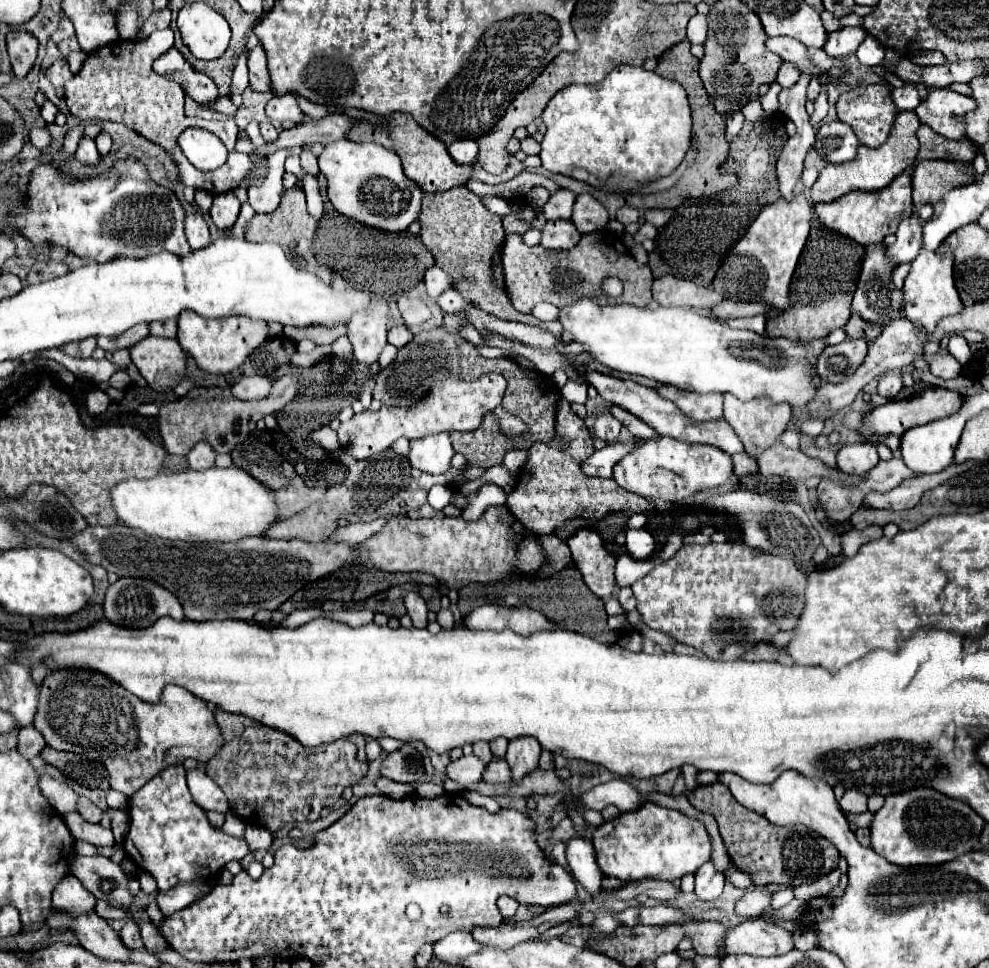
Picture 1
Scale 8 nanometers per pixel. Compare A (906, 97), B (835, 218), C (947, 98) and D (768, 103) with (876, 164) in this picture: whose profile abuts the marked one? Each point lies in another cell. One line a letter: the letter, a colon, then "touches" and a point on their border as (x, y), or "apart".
A: touches (906, 110)
B: touches (865, 190)
C: touches (918, 117)
D: apart

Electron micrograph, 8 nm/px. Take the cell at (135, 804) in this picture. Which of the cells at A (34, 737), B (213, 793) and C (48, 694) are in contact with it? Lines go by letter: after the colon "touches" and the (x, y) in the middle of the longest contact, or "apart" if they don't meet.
A: apart
B: touches (191, 794)
C: touches (154, 776)

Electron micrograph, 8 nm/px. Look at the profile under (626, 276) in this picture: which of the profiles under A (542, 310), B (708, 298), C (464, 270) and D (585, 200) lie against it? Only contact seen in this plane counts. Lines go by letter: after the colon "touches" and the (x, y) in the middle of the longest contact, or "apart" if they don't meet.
A: touches (548, 302)
B: touches (651, 289)
C: touches (505, 284)
D: touches (594, 231)

